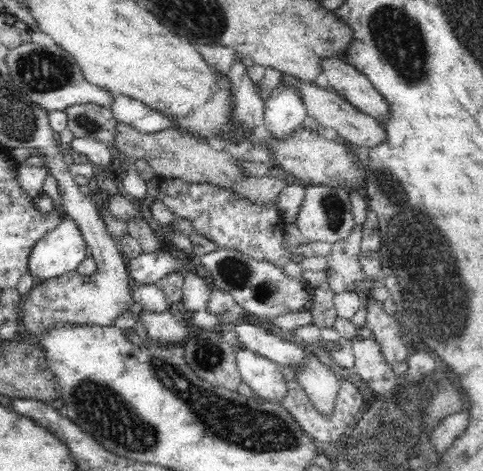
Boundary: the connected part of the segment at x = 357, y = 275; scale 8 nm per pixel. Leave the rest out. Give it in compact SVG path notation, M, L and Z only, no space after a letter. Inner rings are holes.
M355 225L349 236L333 243L327 257L327 265L333 272L328 276L328 283L334 294L350 290L355 282L365 282L365 273L359 261L359 250L362 244L362 225Z

